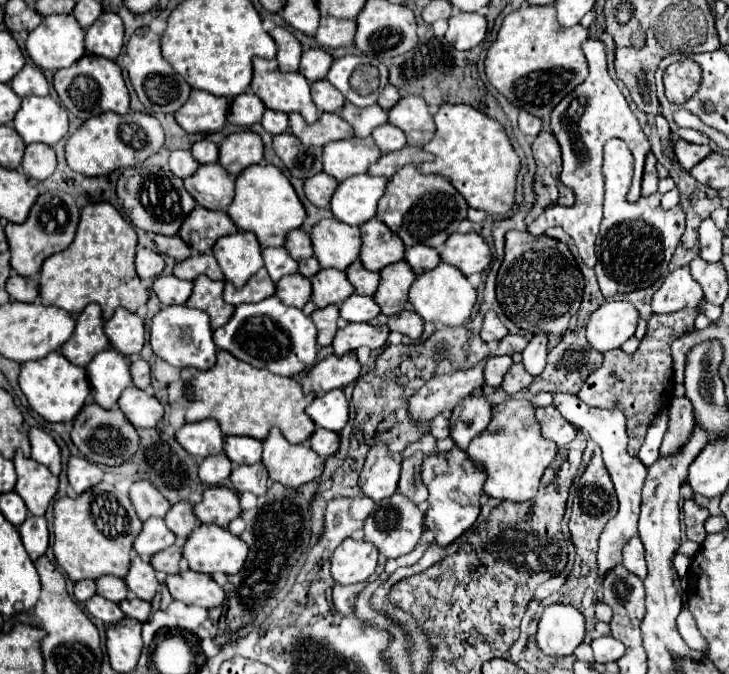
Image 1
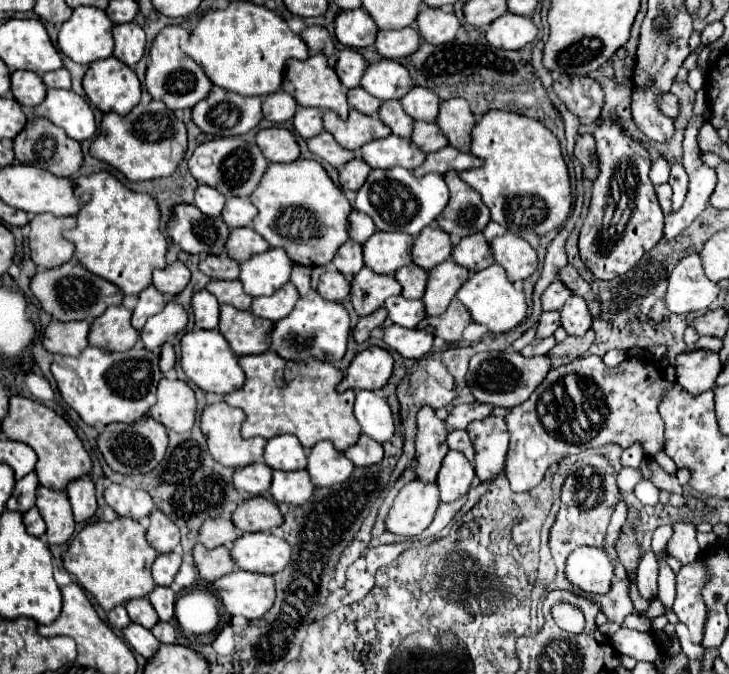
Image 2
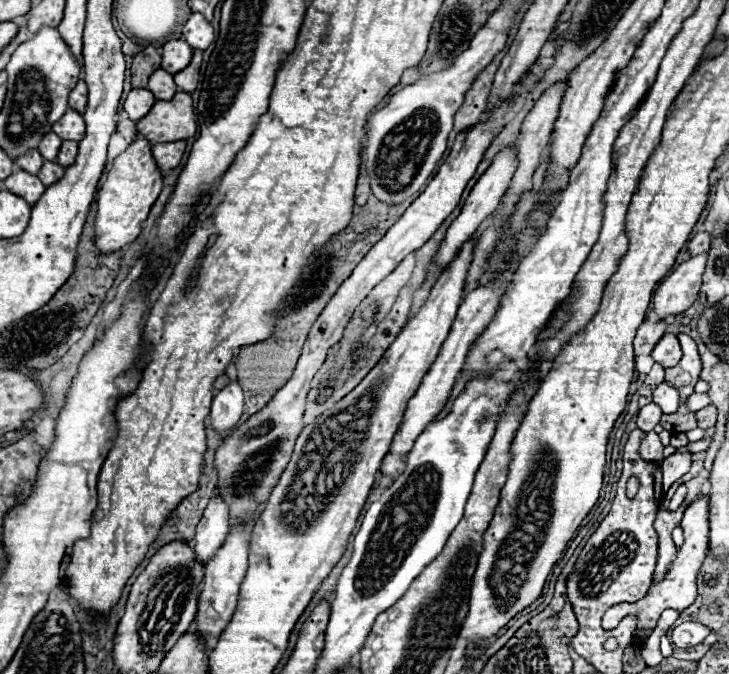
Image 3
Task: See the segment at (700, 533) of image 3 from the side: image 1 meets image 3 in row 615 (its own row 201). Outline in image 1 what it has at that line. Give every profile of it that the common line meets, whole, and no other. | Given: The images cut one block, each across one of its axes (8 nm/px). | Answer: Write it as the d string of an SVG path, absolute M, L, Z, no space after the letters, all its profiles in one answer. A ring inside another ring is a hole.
M610 140L606 144L604 148L604 180L606 180L604 220L600 226L600 234L596 238L598 262L594 266L600 292L606 298L648 288L662 274L666 274L668 262L686 228L684 210L680 206L664 210L660 206L660 198L662 198L660 194L640 198L636 202L626 200L633 177L633 164L634 158L622 140Z

